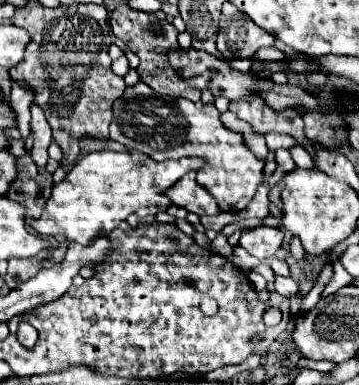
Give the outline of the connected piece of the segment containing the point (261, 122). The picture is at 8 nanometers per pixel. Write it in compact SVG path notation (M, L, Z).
M260 96L230 102L230 110L236 112L238 118L246 120L254 128L254 132L258 132L258 134L266 134L266 132L290 134L296 142L300 142L300 146L304 146L308 150L310 156L314 156L312 142L308 142L308 138L302 132L304 122L296 112L292 112L288 108L282 112L276 112Z

